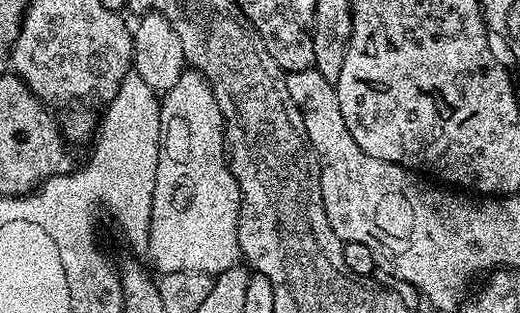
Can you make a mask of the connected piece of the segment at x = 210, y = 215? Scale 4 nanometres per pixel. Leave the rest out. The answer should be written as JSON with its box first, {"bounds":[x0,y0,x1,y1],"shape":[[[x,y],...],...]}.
{"bounds":[145,68,241,275],"shape":[[[188,68],[173,83],[169,92],[161,97],[161,135],[159,136],[159,162],[157,163],[157,183],[153,187],[153,211],[149,223],[149,243],[145,250],[146,256],[151,256],[153,264],[159,268],[160,274],[172,273],[173,271],[205,271],[212,275],[218,275],[240,264],[241,254],[239,252],[239,240],[237,239],[237,227],[239,226],[239,208],[241,207],[241,191],[235,176],[231,174],[231,166],[227,164],[225,142],[223,140],[223,116],[221,107],[217,107],[217,99],[209,87],[209,83],[199,72]]]}

